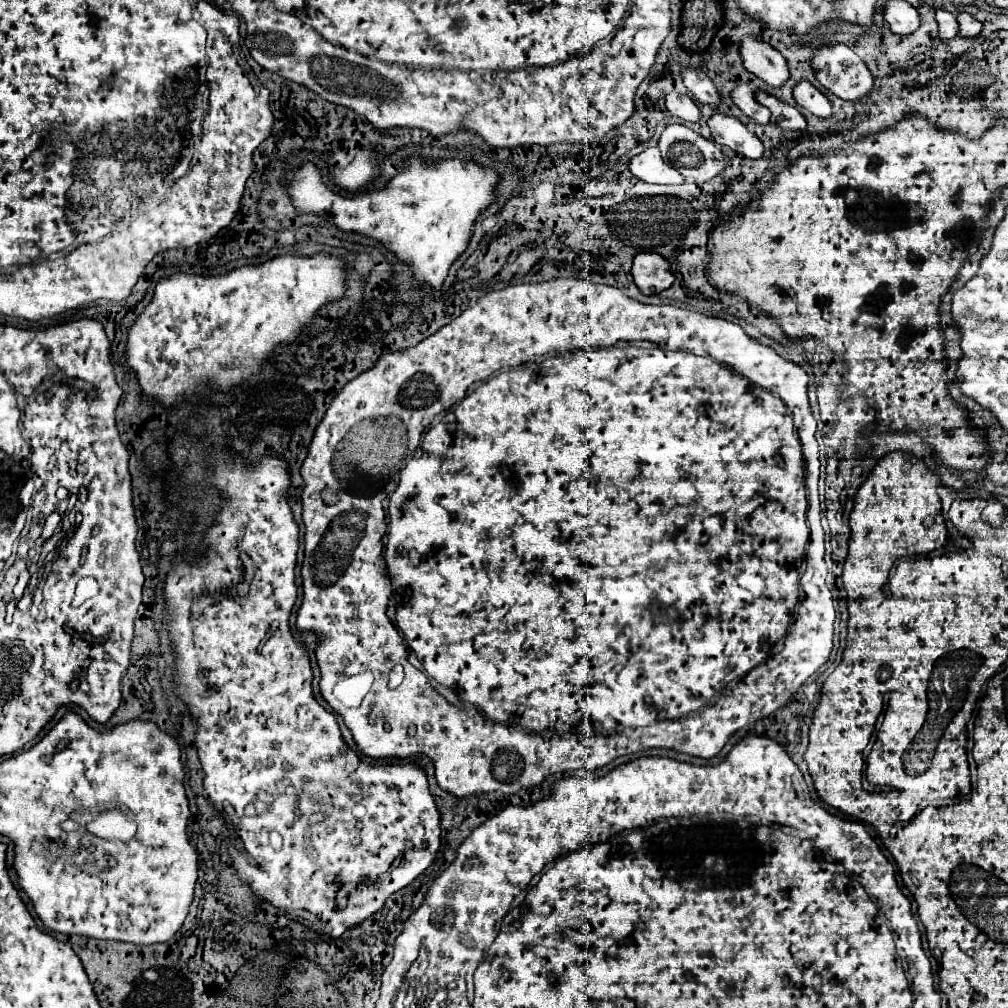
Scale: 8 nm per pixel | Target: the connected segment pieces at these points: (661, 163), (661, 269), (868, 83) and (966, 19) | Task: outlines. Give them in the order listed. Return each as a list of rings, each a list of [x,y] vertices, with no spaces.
[[[658,147],[646,149],[640,155],[634,155],[628,163],[628,169],[634,177],[638,177],[644,183],[660,183],[660,185],[670,185],[670,183],[684,183],[684,177],[672,169],[662,157]]]
[[[638,253],[632,265],[634,283],[644,295],[654,295],[668,289],[674,281],[670,265],[656,253]]]
[[[842,43],[814,51],[812,71],[820,85],[836,97],[850,101],[866,97],[874,83],[864,61]]]
[[[958,13],[956,19],[960,23],[960,31],[958,31],[960,37],[976,37],[982,29],[982,23],[978,19],[974,19],[972,15],[968,15],[968,13]]]

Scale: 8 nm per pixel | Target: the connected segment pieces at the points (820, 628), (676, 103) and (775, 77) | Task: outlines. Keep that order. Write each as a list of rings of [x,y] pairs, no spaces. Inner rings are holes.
[[[568,277],[568,279],[552,279],[552,281],[544,281],[544,283],[524,283],[524,285],[510,285],[510,287],[504,287],[504,289],[500,289],[500,291],[492,291],[492,293],[490,293],[490,295],[484,295],[484,297],[480,297],[480,299],[478,299],[478,303],[476,303],[476,305],[472,305],[472,307],[470,307],[470,309],[466,309],[466,311],[464,311],[464,313],[462,313],[462,315],[460,315],[460,317],[456,317],[456,319],[454,319],[454,321],[452,321],[452,323],[448,323],[448,325],[446,325],[446,327],[442,327],[442,329],[440,329],[440,331],[436,331],[436,333],[434,333],[434,335],[430,335],[430,337],[426,337],[426,339],[424,339],[424,341],[420,341],[420,343],[418,343],[418,345],[416,345],[416,347],[408,347],[408,349],[404,349],[404,351],[398,351],[398,353],[388,353],[388,355],[382,355],[382,357],[380,357],[380,361],[378,361],[378,363],[376,363],[376,365],[374,365],[374,367],[372,367],[372,369],[368,369],[368,371],[366,371],[366,373],[362,373],[362,375],[358,375],[358,377],[356,377],[356,379],[352,379],[352,381],[350,381],[350,383],[348,383],[348,385],[346,385],[346,387],[344,387],[344,389],[342,389],[342,391],[340,391],[340,393],[338,393],[338,395],[336,395],[336,397],[334,397],[334,401],[332,401],[332,403],[330,403],[330,407],[328,407],[328,411],[326,411],[326,415],[324,415],[324,419],[322,419],[322,423],[320,423],[320,425],[318,425],[318,429],[316,429],[316,433],[314,433],[314,439],[312,439],[312,445],[310,445],[310,449],[308,449],[308,457],[306,457],[306,459],[304,459],[304,465],[302,465],[302,469],[300,469],[300,471],[302,471],[302,479],[304,479],[304,491],[302,491],[302,505],[304,505],[304,515],[302,515],[302,519],[304,519],[304,527],[306,527],[306,535],[304,535],[304,541],[306,541],[306,549],[304,549],[304,567],[302,567],[302,585],[304,585],[304,601],[302,601],[302,607],[300,607],[300,611],[298,611],[298,621],[296,621],[296,627],[298,627],[298,629],[300,629],[300,631],[316,631],[316,633],[320,633],[320,637],[322,637],[322,641],[320,641],[320,645],[318,645],[318,651],[316,651],[316,659],[318,659],[318,667],[320,667],[320,673],[322,673],[322,679],[320,679],[320,691],[322,691],[322,695],[324,695],[324,699],[326,699],[326,701],[328,701],[328,705],[330,705],[330,707],[332,707],[332,709],[334,709],[334,711],[336,711],[336,713],[338,713],[338,715],[342,715],[342,719],[344,719],[344,723],[346,723],[346,727],[348,727],[348,729],[350,729],[350,731],[352,731],[352,735],[354,735],[354,741],[356,741],[356,743],[358,743],[358,747],[360,747],[360,751],[362,751],[362,753],[364,753],[364,755],[368,755],[368,757],[374,757],[374,759],[386,759],[386,757],[406,757],[406,755],[416,755],[416,753],[424,753],[424,755],[428,755],[428,757],[430,757],[430,759],[432,759],[432,761],[434,761],[434,765],[436,765],[436,779],[438,779],[438,785],[440,785],[440,787],[442,787],[442,789],[444,789],[444,791],[450,791],[450,793],[454,793],[454,795],[458,795],[458,797],[466,797],[466,795],[472,795],[472,793],[490,793],[490,791],[500,791],[500,793],[504,793],[504,795],[510,795],[510,793],[516,793],[516,791],[520,791],[520,789],[522,789],[522,787],[534,787],[534,785],[540,785],[540,783],[542,783],[542,781],[544,781],[544,779],[546,779],[546,777],[548,777],[548,775],[554,775],[554,773],[558,773],[558,771],[576,771],[576,769],[586,769],[586,771],[596,771],[596,769],[600,769],[600,767],[604,767],[604,765],[608,765],[608,763],[610,763],[610,761],[614,761],[614,759],[616,759],[616,757],[622,757],[622,755],[630,755],[630,753],[638,753],[638,751],[646,751],[646,749],[654,749],[654,747],[660,747],[660,749],[674,749],[674,751],[678,751],[678,753],[686,753],[686,755],[692,755],[692,757],[702,757],[702,759],[712,759],[712,757],[716,757],[716,755],[718,755],[718,753],[720,753],[720,749],[722,749],[722,747],[724,747],[724,743],[726,743],[726,741],[728,741],[728,737],[730,737],[730,735],[732,735],[732,733],[734,733],[734,731],[736,731],[736,729],[738,729],[738,727],[744,727],[744,725],[746,725],[746,723],[750,723],[750,721],[756,721],[756,719],[760,719],[760,717],[766,717],[766,715],[770,715],[770,713],[772,713],[772,711],[776,711],[776,709],[780,709],[780,707],[784,707],[784,705],[786,705],[786,703],[788,703],[788,701],[790,701],[790,697],[792,697],[792,695],[796,695],[796,691],[798,691],[798,687],[800,687],[800,685],[802,685],[802,683],[804,683],[804,681],[806,681],[806,679],[808,679],[808,677],[810,677],[810,675],[812,675],[812,673],[816,673],[816,671],[818,671],[818,669],[820,669],[820,665],[822,665],[822,663],[824,663],[824,661],[826,661],[826,659],[828,659],[828,655],[830,655],[830,651],[832,651],[832,635],[834,635],[834,629],[832,629],[832,623],[834,623],[834,617],[836,617],[836,611],[834,611],[834,603],[832,603],[832,595],[830,595],[830,589],[828,589],[828,587],[826,587],[826,564],[825,564],[825,561],[824,561],[824,556],[825,556],[825,545],[824,545],[824,538],[825,538],[825,532],[824,532],[824,530],[823,530],[823,528],[822,528],[822,525],[821,525],[821,514],[820,514],[820,500],[819,500],[819,497],[818,497],[818,482],[819,482],[819,476],[820,476],[820,459],[819,459],[819,446],[818,446],[818,443],[816,443],[816,439],[814,439],[814,431],[816,431],[816,419],[814,419],[814,417],[812,417],[812,411],[810,411],[810,405],[808,405],[808,395],[806,395],[806,393],[808,393],[808,379],[810,379],[810,377],[808,377],[808,375],[806,375],[806,371],[804,371],[804,369],[802,369],[802,367],[798,367],[798,365],[794,365],[794,363],[788,363],[788,361],[786,361],[786,359],[782,359],[782,357],[780,357],[780,355],[778,355],[778,353],[776,353],[776,351],[774,351],[774,349],[770,349],[770,347],[764,347],[764,345],[760,345],[760,343],[758,343],[758,341],[754,341],[754,339],[750,339],[750,337],[748,337],[748,335],[746,335],[746,333],[744,333],[744,331],[742,331],[742,327],[740,327],[740,325],[734,325],[734,323],[730,323],[730,321],[724,321],[724,319],[714,319],[714,317],[706,317],[706,315],[702,315],[702,313],[696,313],[696,311],[686,311],[686,309],[680,309],[680,307],[674,307],[674,305],[644,305],[644,303],[638,303],[638,301],[634,301],[634,299],[630,299],[630,297],[626,297],[626,295],[624,295],[624,293],[622,293],[622,291],[620,291],[620,289],[616,289],[616,287],[608,287],[608,285],[594,285],[594,283],[588,283],[588,281],[578,281],[578,279],[572,279],[572,277]],[[642,339],[646,339],[646,341],[652,341],[652,343],[656,343],[656,345],[658,345],[658,347],[666,347],[666,349],[672,349],[672,351],[664,351],[664,349],[658,349],[658,347],[656,347],[656,349],[638,349],[638,347],[624,347],[624,349],[622,349],[622,347],[612,347],[612,345],[616,345],[616,341],[626,341],[626,343],[632,343],[632,341],[642,341]],[[554,353],[564,353],[564,355],[556,355],[556,357],[550,357],[550,359],[546,359],[546,361],[542,361],[542,363],[534,363],[534,361],[536,361],[536,359],[540,359],[540,357],[542,357],[542,355],[554,355]],[[500,367],[518,367],[518,369],[512,369],[512,371],[506,371],[506,373],[500,373],[500,375],[498,375],[498,377],[494,377],[494,379],[490,379],[490,381],[488,381],[488,383],[484,383],[484,385],[480,385],[480,387],[478,387],[478,389],[476,389],[476,391],[474,391],[474,393],[470,393],[470,395],[468,395],[468,397],[464,397],[464,393],[466,393],[466,391],[468,391],[468,389],[470,389],[470,385],[472,385],[472,383],[476,383],[476,381],[482,381],[482,379],[486,379],[486,377],[490,377],[490,375],[492,375],[492,373],[494,373],[494,371],[498,371],[498,369],[500,369]],[[444,409],[448,409],[448,411],[446,411],[446,415],[444,415],[444,417],[442,417],[442,421],[440,421],[440,423],[438,423],[438,425],[432,425],[432,429],[430,429],[430,431],[428,431],[428,433],[426,433],[426,435],[424,435],[424,439],[422,439],[422,445],[420,445],[420,437],[422,437],[422,433],[424,433],[424,431],[426,431],[426,429],[428,429],[428,425],[430,425],[430,423],[432,423],[432,421],[434,421],[434,419],[432,419],[432,417],[434,417],[434,415],[438,415],[438,413],[442,413],[442,411],[444,411]],[[792,419],[794,419],[794,425],[796,425],[796,431],[798,431],[798,437],[800,437],[800,443],[802,443],[802,445],[800,445],[800,443],[798,443],[798,439],[796,439],[796,435],[794,435],[794,427],[792,427]],[[386,499],[390,499],[390,509],[388,509],[388,543],[386,543],[386,521],[384,521],[384,509],[382,509],[382,503],[384,503],[384,501],[386,501]],[[806,543],[808,543],[808,548],[807,548],[807,551],[806,551],[806,557],[805,557],[805,558],[806,558],[806,568],[805,568],[805,569],[804,569],[804,573],[802,573],[802,553],[804,553],[804,547],[806,547]],[[800,589],[802,589],[802,595],[800,595],[800,613],[798,613],[798,615],[796,615],[796,619],[794,619],[794,623],[792,623],[792,625],[790,625],[790,621],[792,621],[792,617],[794,617],[794,611],[796,611],[796,605],[798,605],[798,593],[800,593]],[[392,591],[394,591],[394,595],[396,595],[396,599],[398,599],[398,611],[396,611],[396,607],[395,607],[395,606],[390,606],[390,601],[392,601]],[[395,613],[396,613],[396,625],[398,625],[398,627],[400,627],[400,631],[402,631],[402,633],[404,633],[404,639],[406,639],[406,643],[408,643],[408,647],[406,647],[406,643],[404,643],[404,639],[403,639],[403,638],[402,638],[402,636],[401,636],[401,635],[400,635],[400,633],[398,633],[398,629],[396,629],[396,625],[394,625],[394,623],[392,623],[392,619],[390,619],[390,618],[395,618]],[[782,637],[784,637],[784,647],[782,647],[782,649],[780,649],[780,651],[778,651],[778,653],[774,653],[774,647],[776,647],[776,643],[778,643],[778,641],[780,641],[780,639],[782,639]],[[396,663],[402,663],[402,667],[404,667],[404,681],[402,681],[402,683],[400,683],[400,687],[396,687],[396,689],[388,689],[388,673],[390,673],[390,669],[392,669],[392,667],[394,667],[394,665],[396,665]],[[356,681],[368,681],[368,689],[360,689],[360,685],[356,685]],[[714,697],[716,697],[716,703],[714,703],[714,704],[709,704],[709,705],[708,705],[708,703],[710,703],[710,701],[712,701],[712,699],[714,699]],[[666,715],[668,715],[668,719],[676,719],[676,717],[680,717],[680,719],[676,719],[676,721],[674,721],[674,723],[676,723],[676,725],[668,725],[668,723],[666,723]],[[580,721],[590,721],[590,723],[592,723],[592,725],[594,725],[594,727],[602,727],[602,729],[604,729],[604,731],[608,731],[608,729],[626,729],[626,727],[644,727],[644,725],[648,725],[648,727],[644,727],[644,729],[626,729],[626,731],[622,731],[622,733],[618,733],[618,731],[614,731],[614,733],[604,733],[604,731],[602,731],[602,729],[590,729],[590,731],[588,731],[588,733],[578,733],[578,735],[568,735],[568,737],[566,737],[566,735],[559,735],[559,734],[558,734],[558,733],[572,733],[572,731],[574,731],[574,729],[576,729],[576,727],[578,727],[578,723],[580,723]]]
[[[672,91],[672,93],[666,93],[664,101],[666,101],[666,109],[670,115],[680,117],[684,121],[692,121],[692,123],[700,119],[700,109],[688,95],[680,95],[680,93]]]
[[[744,35],[740,39],[740,57],[750,73],[772,87],[784,85],[784,81],[790,77],[786,59],[770,43],[758,39],[756,35]]]

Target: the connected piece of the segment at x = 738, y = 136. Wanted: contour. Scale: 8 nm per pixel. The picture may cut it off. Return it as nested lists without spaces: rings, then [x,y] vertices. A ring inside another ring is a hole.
[[[714,113],[708,119],[708,127],[710,127],[712,139],[718,145],[730,147],[732,151],[736,151],[738,155],[744,155],[748,159],[762,157],[762,153],[764,153],[762,141],[752,131],[748,131],[746,125],[740,123],[736,117]]]

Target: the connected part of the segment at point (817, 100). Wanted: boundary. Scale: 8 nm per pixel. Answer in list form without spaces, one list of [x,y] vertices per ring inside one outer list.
[[[800,81],[798,85],[794,85],[792,89],[792,95],[796,99],[796,103],[800,107],[804,107],[806,111],[814,113],[816,117],[830,117],[832,115],[832,105],[830,101],[826,99],[826,95],[822,95],[810,81]]]

